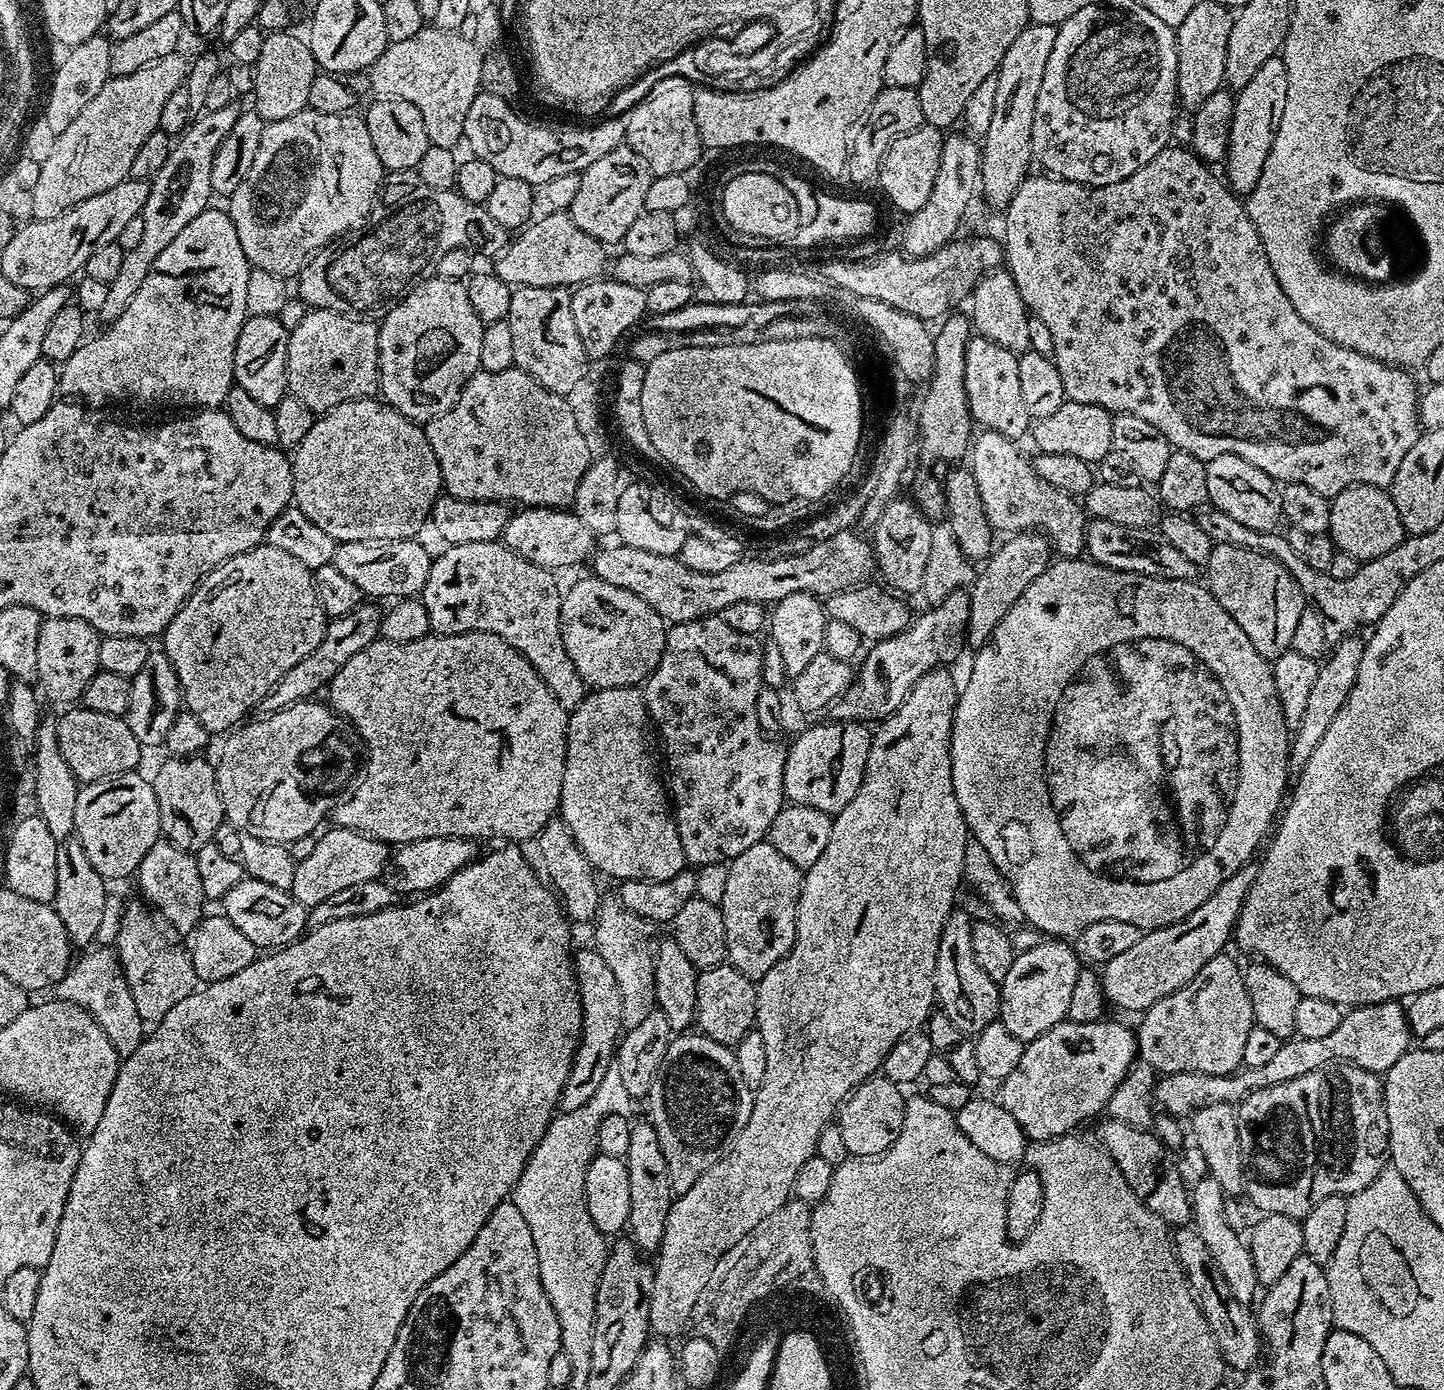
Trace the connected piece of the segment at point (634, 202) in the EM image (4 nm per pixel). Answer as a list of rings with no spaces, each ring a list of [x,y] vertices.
[[[617,166],[603,173],[586,177],[576,192],[571,204],[571,223],[603,246],[616,244],[628,236],[628,231],[636,224],[636,219],[644,212],[644,203],[650,196],[650,176],[647,171],[635,172],[632,168]]]

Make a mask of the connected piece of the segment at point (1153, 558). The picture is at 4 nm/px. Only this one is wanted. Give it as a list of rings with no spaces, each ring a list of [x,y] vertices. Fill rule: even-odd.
[[[1110,518],[1087,521],[1084,529],[1083,551],[1093,564],[1101,564],[1115,572],[1129,572],[1139,576],[1149,576],[1159,580],[1191,580],[1197,579],[1197,567],[1169,544],[1159,539],[1151,540],[1148,534],[1141,534],[1131,528],[1124,528]]]

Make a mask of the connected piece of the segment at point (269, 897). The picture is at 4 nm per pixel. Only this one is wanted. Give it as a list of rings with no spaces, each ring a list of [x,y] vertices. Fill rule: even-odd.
[[[251,878],[238,882],[238,886],[224,896],[222,907],[223,915],[254,942],[257,950],[279,950],[285,944],[294,943],[304,935],[308,924],[309,909],[295,900],[291,891]]]

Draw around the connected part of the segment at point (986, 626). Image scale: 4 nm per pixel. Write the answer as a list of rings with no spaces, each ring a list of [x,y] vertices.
[[[1035,531],[1012,534],[1005,540],[1008,541],[1000,549],[997,547],[983,561],[984,572],[977,571],[975,579],[970,585],[972,601],[970,602],[966,640],[971,647],[973,644],[973,649],[976,650],[983,648],[988,643],[993,630],[996,629],[996,623],[1004,617],[1006,610],[1010,610],[1010,606],[1014,606],[1014,602],[1018,602],[1022,590],[1026,590],[1026,586],[1030,586],[1030,582],[1034,582],[1034,578],[1038,578],[1038,574],[1045,572],[1053,559],[1053,549],[1050,547],[1049,541]]]

